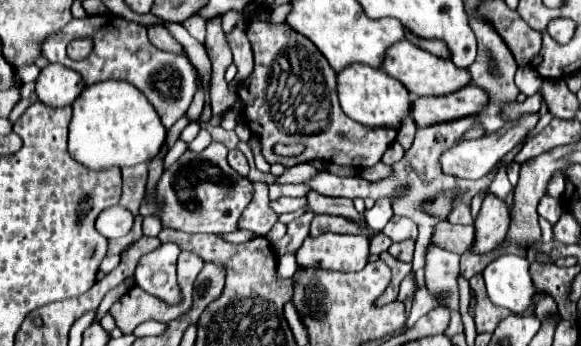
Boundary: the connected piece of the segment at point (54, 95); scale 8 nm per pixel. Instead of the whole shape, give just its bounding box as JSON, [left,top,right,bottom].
[36,64,82,108]

